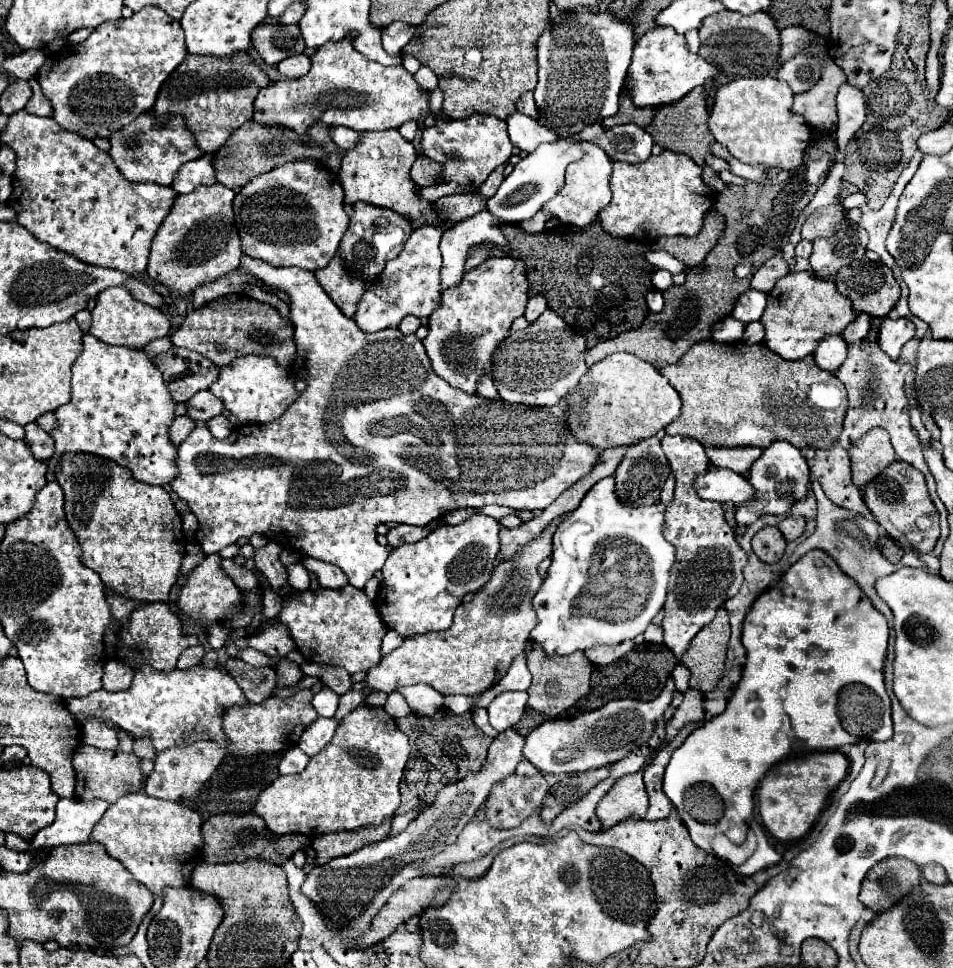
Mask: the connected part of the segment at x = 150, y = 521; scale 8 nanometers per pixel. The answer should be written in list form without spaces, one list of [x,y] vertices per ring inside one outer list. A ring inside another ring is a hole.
[[[64,453],[60,457],[56,481],[64,491],[66,521],[82,545],[82,563],[102,575],[104,585],[116,593],[140,601],[168,603],[168,593],[176,583],[182,557],[186,555],[182,517],[176,513],[168,491],[164,487],[140,483],[128,469],[90,453]]]

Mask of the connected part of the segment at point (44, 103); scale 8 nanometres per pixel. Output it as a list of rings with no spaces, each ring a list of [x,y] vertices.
[[[30,79],[30,87],[34,91],[34,95],[30,97],[28,105],[26,105],[26,111],[32,113],[32,115],[40,115],[40,117],[52,117],[52,105],[50,101],[44,97],[40,85],[36,79]]]

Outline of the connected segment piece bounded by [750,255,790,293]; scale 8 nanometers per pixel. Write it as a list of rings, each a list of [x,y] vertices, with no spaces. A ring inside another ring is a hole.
[[[776,255],[776,257],[768,259],[768,261],[756,271],[756,275],[752,277],[752,285],[750,285],[750,287],[756,289],[756,291],[762,291],[762,293],[770,293],[772,287],[776,285],[776,281],[778,281],[780,277],[788,275],[788,273],[790,273],[788,263],[786,263],[780,255]]]

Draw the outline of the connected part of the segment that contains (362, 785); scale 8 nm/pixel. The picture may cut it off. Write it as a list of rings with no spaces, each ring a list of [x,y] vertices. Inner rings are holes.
[[[362,703],[340,721],[332,741],[316,757],[310,757],[302,773],[290,779],[278,777],[260,793],[254,813],[264,817],[272,833],[300,833],[310,839],[322,833],[380,825],[400,805],[398,785],[408,755],[408,737],[396,727],[396,721],[382,707]]]

